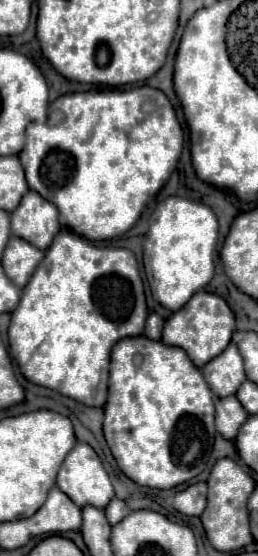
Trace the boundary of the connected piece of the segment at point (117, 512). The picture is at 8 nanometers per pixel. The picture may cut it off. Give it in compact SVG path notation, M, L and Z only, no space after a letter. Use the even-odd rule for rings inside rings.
M113 497L113 503L109 503L109 507L105 507L103 509L105 511L105 515L107 515L107 519L109 519L109 523L111 525L115 525L115 523L119 523L131 509L125 505L125 501L121 501L121 499L117 499L117 497Z

